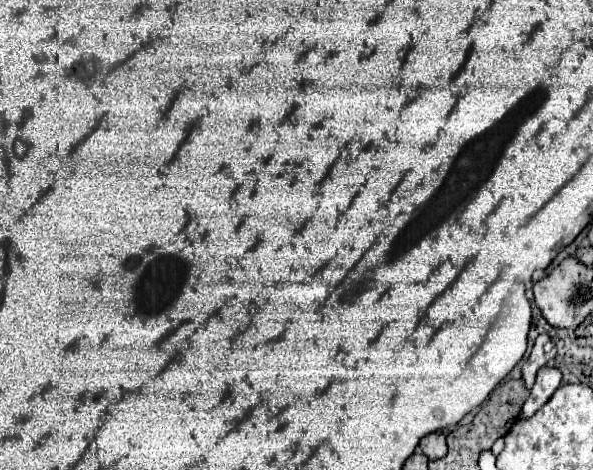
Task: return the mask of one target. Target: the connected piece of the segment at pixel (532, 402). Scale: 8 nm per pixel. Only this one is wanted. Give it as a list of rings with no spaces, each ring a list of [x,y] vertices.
[[[543,366],[537,372],[537,380],[521,410],[521,418],[533,416],[553,396],[553,392],[559,388],[559,384],[561,384],[561,372],[555,366]]]

